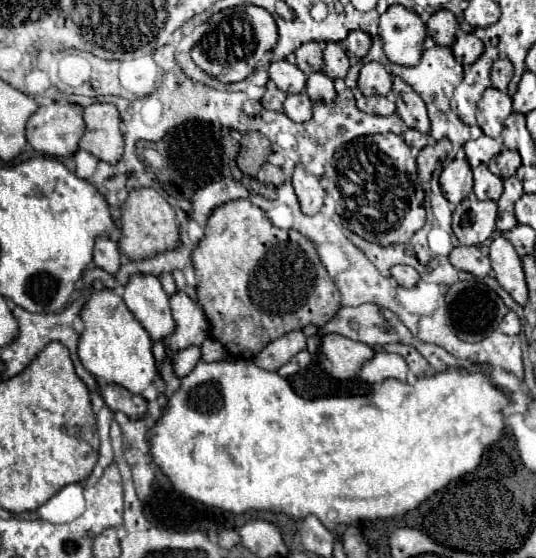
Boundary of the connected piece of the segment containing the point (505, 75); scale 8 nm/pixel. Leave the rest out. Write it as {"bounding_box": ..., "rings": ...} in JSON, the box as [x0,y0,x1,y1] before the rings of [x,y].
{"bounding_box":[491,58,513,92],"rings":[[[507,58],[495,60],[495,64],[491,68],[491,82],[493,82],[493,86],[497,90],[501,90],[501,92],[507,92],[507,84],[509,84],[511,78],[513,78],[513,64],[511,64],[511,60],[507,60]]]}

